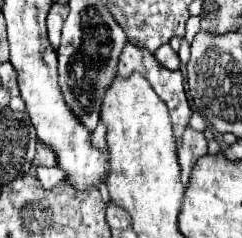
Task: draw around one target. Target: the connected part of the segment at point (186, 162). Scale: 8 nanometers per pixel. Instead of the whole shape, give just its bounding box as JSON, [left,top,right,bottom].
[177,126,207,186]

